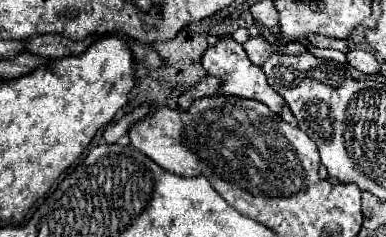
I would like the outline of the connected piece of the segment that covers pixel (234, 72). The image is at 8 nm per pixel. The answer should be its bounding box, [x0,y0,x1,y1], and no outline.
[202,36,284,114]

